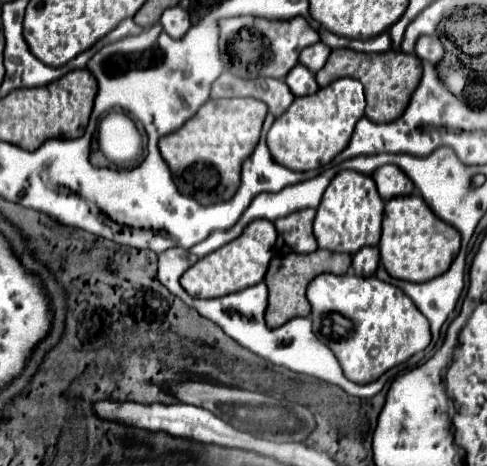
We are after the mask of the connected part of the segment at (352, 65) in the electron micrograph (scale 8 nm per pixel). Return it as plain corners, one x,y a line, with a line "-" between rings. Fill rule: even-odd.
332,49
326,65
316,73
316,83
326,87
338,77
352,77
364,85
366,93
366,117
374,123
390,123
398,119
410,103
412,93
416,91
422,77
422,63
416,55
402,51
386,53
360,53
352,49

